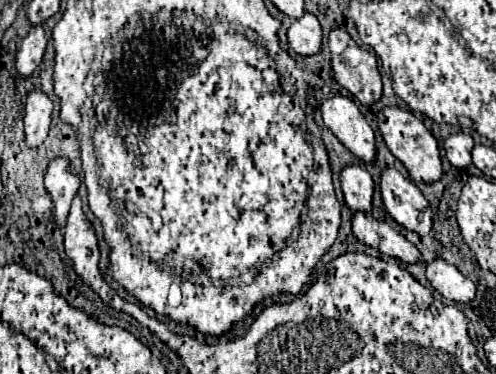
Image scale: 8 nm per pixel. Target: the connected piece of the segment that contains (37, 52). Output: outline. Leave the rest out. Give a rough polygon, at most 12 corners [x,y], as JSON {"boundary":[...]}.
{"boundary":[[42,25],[30,29],[16,53],[16,69],[30,77],[46,49]]}

